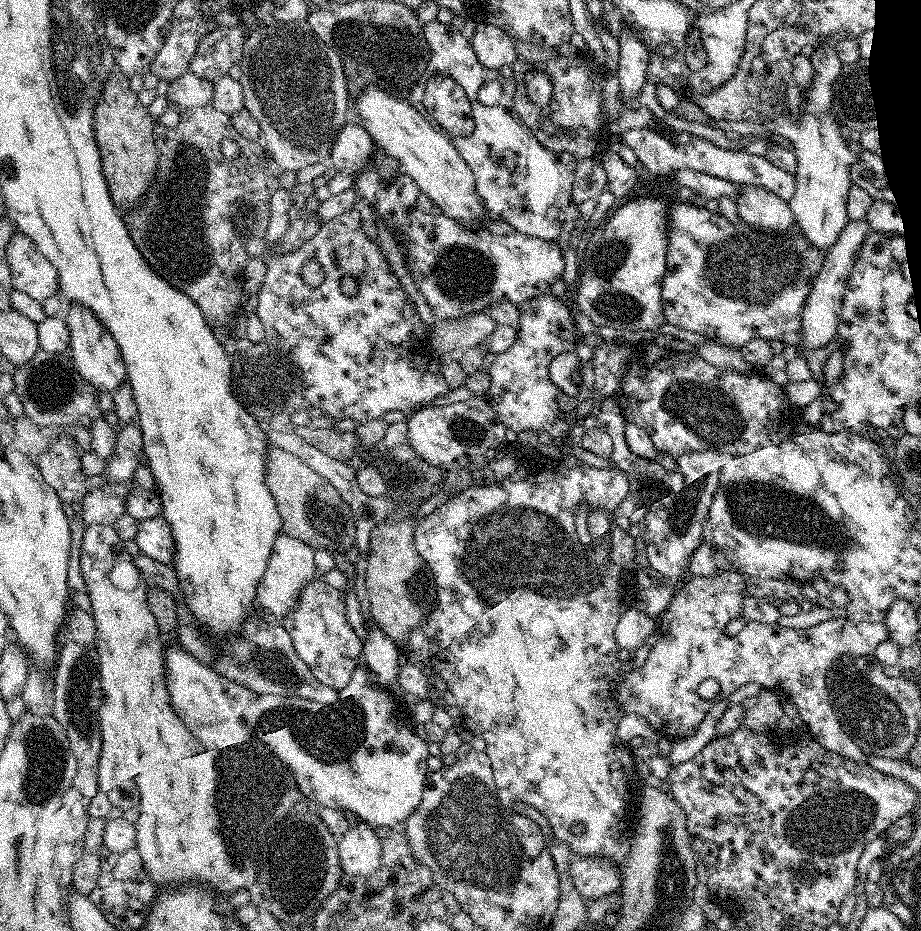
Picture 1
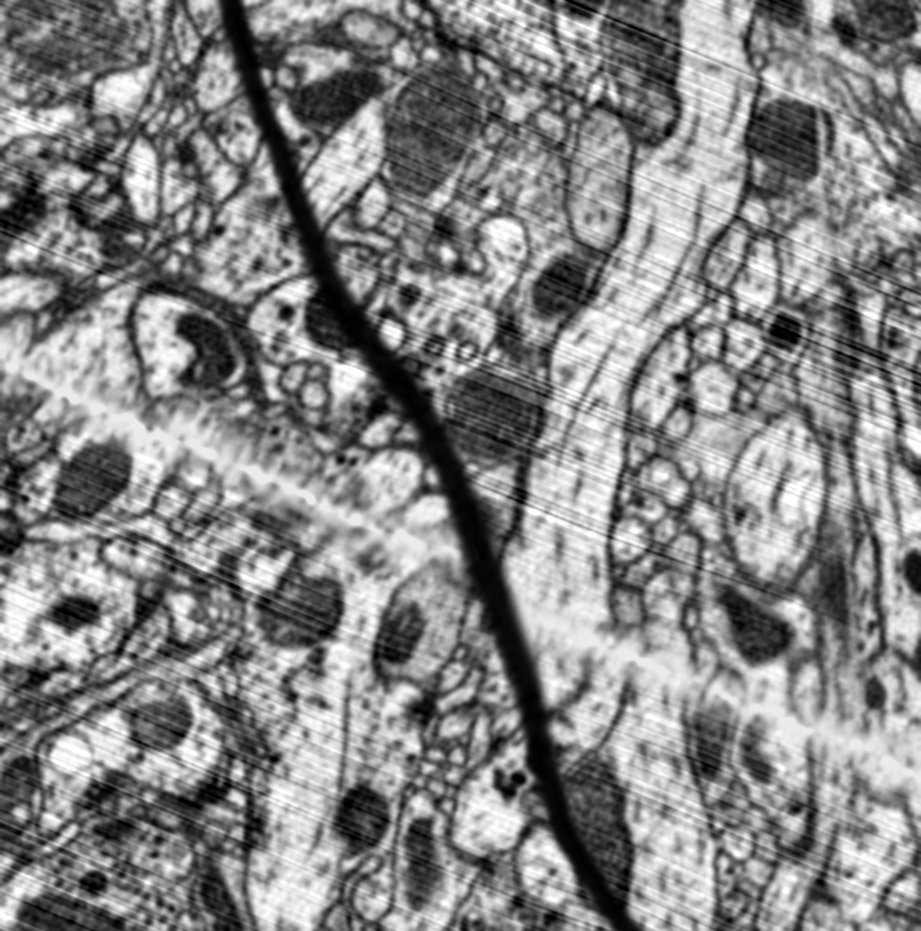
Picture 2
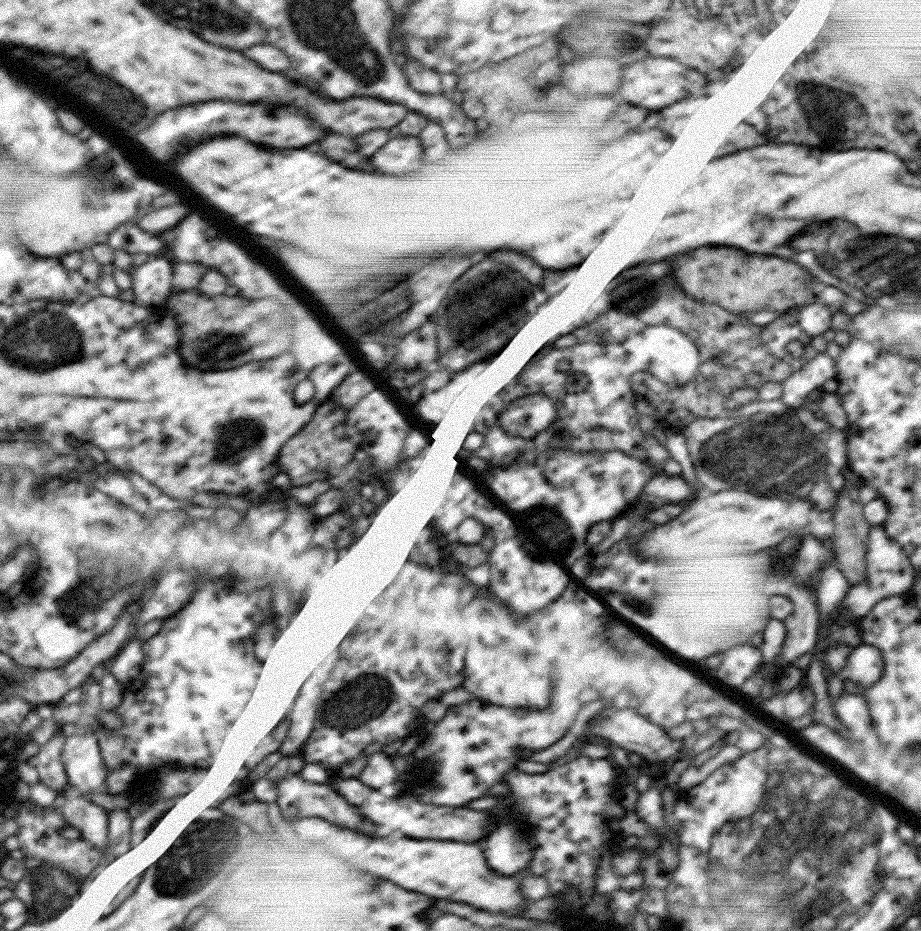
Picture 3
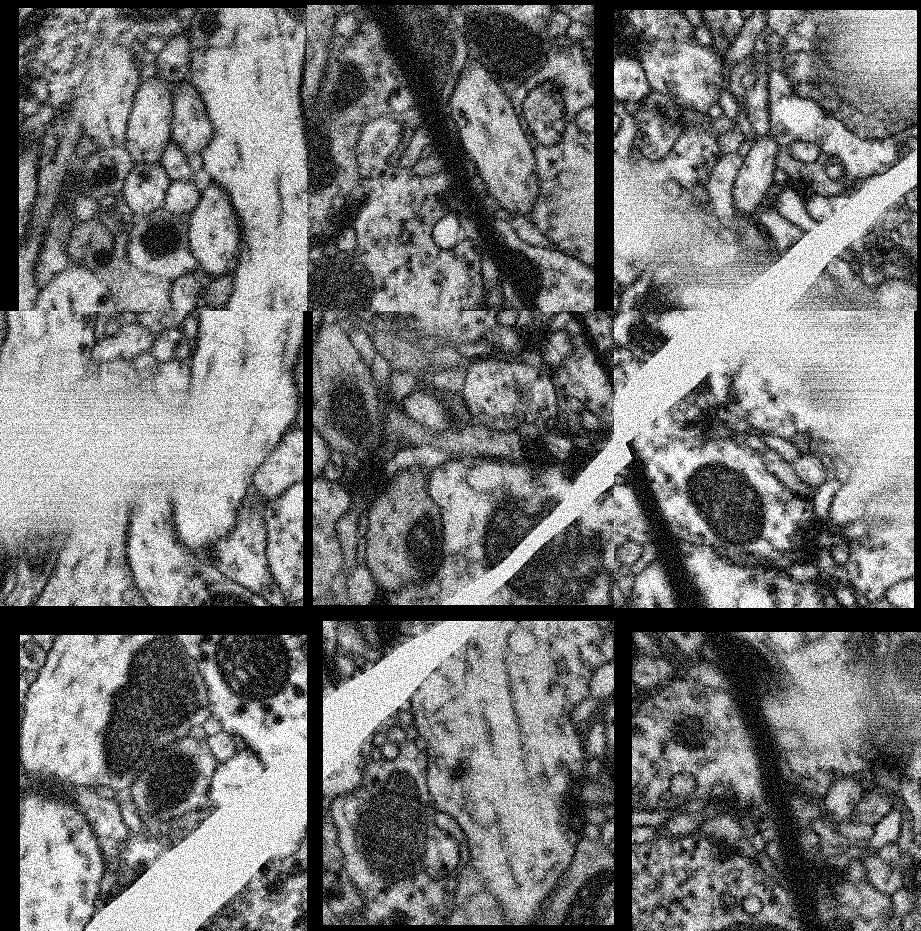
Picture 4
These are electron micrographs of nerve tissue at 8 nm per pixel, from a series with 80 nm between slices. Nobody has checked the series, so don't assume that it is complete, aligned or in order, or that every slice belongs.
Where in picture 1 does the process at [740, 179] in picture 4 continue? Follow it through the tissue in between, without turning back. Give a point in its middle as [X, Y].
[633, 57]

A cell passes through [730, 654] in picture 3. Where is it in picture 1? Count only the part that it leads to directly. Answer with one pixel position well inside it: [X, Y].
[494, 48]

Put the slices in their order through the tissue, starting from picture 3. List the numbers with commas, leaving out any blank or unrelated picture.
3, 2, 4, 1

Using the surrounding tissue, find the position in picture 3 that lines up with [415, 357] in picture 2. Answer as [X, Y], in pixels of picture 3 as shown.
[545, 412]

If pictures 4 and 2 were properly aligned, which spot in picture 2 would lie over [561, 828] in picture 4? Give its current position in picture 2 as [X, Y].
[260, 852]

